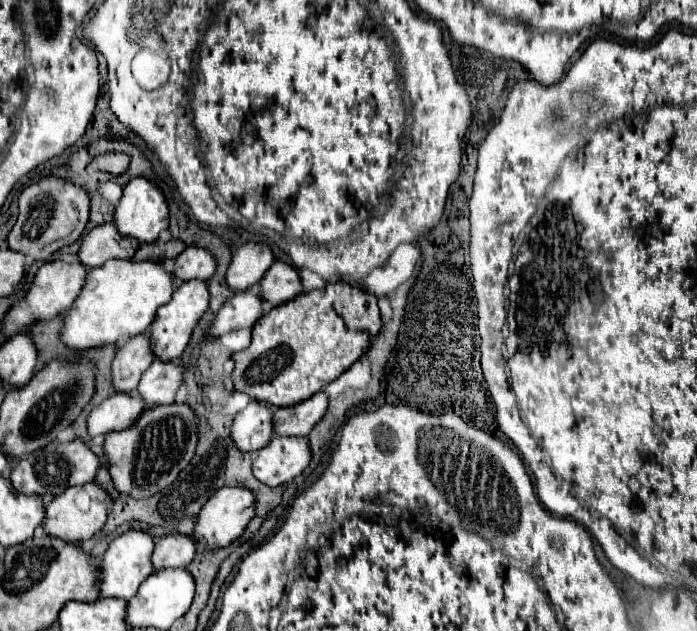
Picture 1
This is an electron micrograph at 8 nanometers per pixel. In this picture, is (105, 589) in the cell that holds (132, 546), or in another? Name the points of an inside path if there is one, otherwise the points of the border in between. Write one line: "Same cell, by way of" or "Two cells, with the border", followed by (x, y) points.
Same cell, by way of (116, 568)

